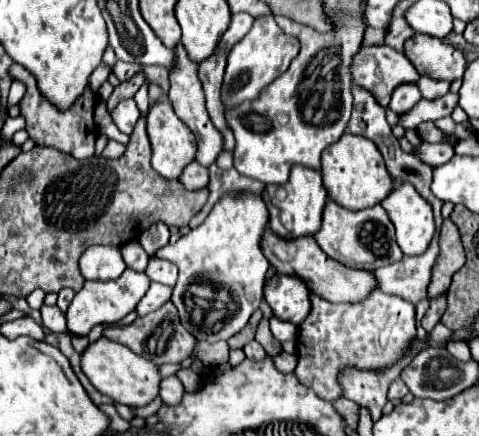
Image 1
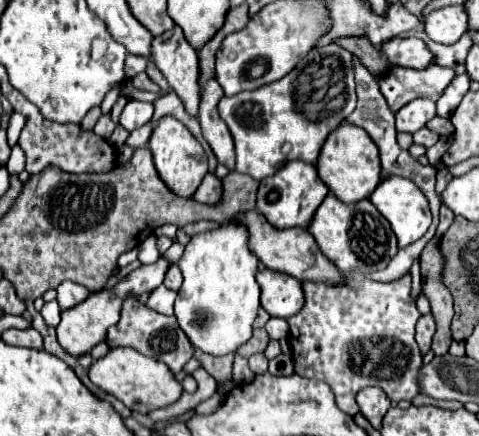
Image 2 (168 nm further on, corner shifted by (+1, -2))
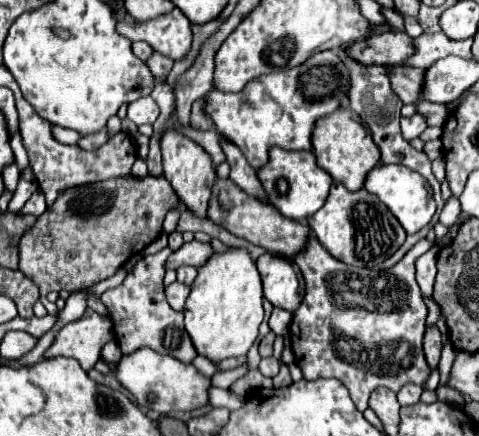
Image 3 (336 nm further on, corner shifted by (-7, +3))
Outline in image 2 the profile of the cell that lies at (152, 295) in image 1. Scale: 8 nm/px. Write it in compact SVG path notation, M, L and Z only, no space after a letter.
M160 285L158 289L152 291L146 305L162 315L174 315L174 299L176 299L176 291Z

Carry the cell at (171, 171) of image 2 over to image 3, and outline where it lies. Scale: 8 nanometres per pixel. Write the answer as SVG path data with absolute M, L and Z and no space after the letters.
M166 130L160 140L160 148L162 148L166 180L172 184L172 188L178 194L178 198L182 200L182 204L188 210L192 210L194 214L204 218L206 208L208 208L210 190L216 180L216 168L212 164L212 156L208 156L208 152L204 152L204 148L200 148L200 144L196 144L192 138L184 136L178 130Z

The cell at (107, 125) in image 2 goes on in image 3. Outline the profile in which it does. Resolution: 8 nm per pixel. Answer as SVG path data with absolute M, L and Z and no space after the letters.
M104 126L100 132L94 132L94 134L90 134L90 136L84 136L84 138L78 142L78 146L80 146L80 148L86 148L86 150L96 150L96 148L100 148L106 140L108 140L108 128Z

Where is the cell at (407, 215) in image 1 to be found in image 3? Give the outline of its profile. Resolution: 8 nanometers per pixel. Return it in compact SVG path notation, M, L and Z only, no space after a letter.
M390 164L390 166L374 168L366 178L366 190L376 194L390 208L390 212L404 226L406 234L416 234L418 230L428 226L428 222L432 220L432 216L436 212L436 204L434 204L434 198L430 192L430 184L418 172L404 168L404 166L392 166Z

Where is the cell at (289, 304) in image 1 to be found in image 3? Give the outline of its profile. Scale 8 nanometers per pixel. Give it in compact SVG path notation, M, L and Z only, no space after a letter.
M262 254L256 266L264 284L264 298L270 300L272 306L294 312L306 290L304 276L300 268L296 268L296 262L274 254Z

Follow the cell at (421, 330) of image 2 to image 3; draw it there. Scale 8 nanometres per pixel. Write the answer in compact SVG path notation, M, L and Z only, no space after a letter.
M428 326L426 334L424 334L424 354L426 354L426 360L428 360L430 368L438 366L440 350L442 350L440 330L438 330L438 326Z

